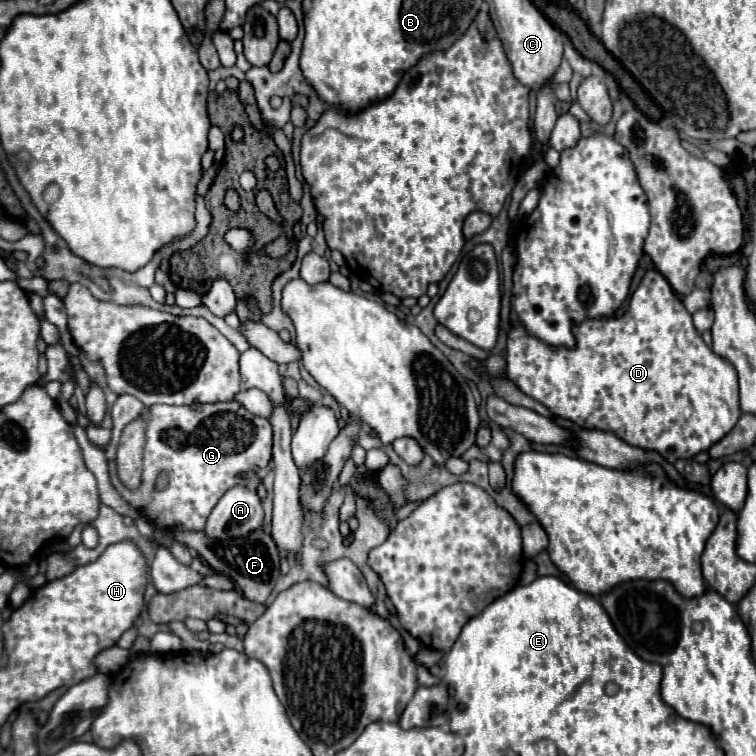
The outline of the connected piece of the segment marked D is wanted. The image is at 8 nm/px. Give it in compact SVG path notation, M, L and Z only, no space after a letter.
M646 271L646 275L642 277L638 289L632 293L630 297L630 305L628 311L622 317L606 317L606 319L584 319L580 325L576 325L572 329L574 339L576 339L576 347L568 349L568 347L552 347L540 339L536 339L534 335L528 335L528 331L522 325L514 325L508 333L508 345L506 345L506 375L532 399L536 399L538 403L542 403L544 407L548 407L556 417L568 419L584 429L598 429L598 431L610 431L616 437L620 437L622 441L626 441L632 447L644 449L644 451L656 451L664 461L674 463L676 459L690 459L694 455L698 455L700 451L710 449L716 441L720 441L738 421L738 417L742 415L740 411L740 403L738 403L738 375L736 369L730 361L726 361L724 357L716 355L704 341L700 331L694 327L692 323L692 315L684 309L680 297L674 295L672 287L668 285L668 281L662 277L662 273L658 271Z

